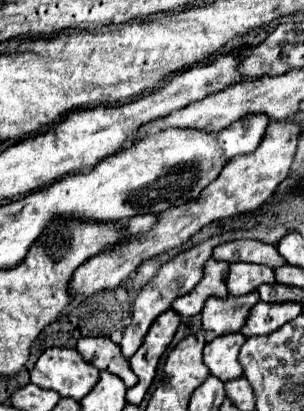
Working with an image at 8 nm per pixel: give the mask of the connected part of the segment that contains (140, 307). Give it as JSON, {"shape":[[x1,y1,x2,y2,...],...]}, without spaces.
{"shape":[[256,226,252,230,238,230,238,232,226,232,226,234,220,234,220,236,214,236,214,238,208,238,204,240,202,244,190,248,190,250,184,250,180,254,176,254,172,260,168,260,166,264,162,264,162,268,158,270,158,274,140,290,140,294,136,296,136,302,134,302,134,316,132,316,132,324,125,328,123,331,123,337,120,343,122,348,122,354,124,358,130,358,132,354,136,354,136,350,140,348,150,324,170,308,172,300,176,300,178,296,184,296,188,294,202,278,202,266,206,260,212,258,212,250,218,246,218,244,224,244,224,242,230,242,230,240,244,240,244,238,252,238,252,240,260,240,260,242,266,242,266,244,278,244,284,236,288,234,288,230,284,226,274,226,274,228,268,228,268,226]]}

